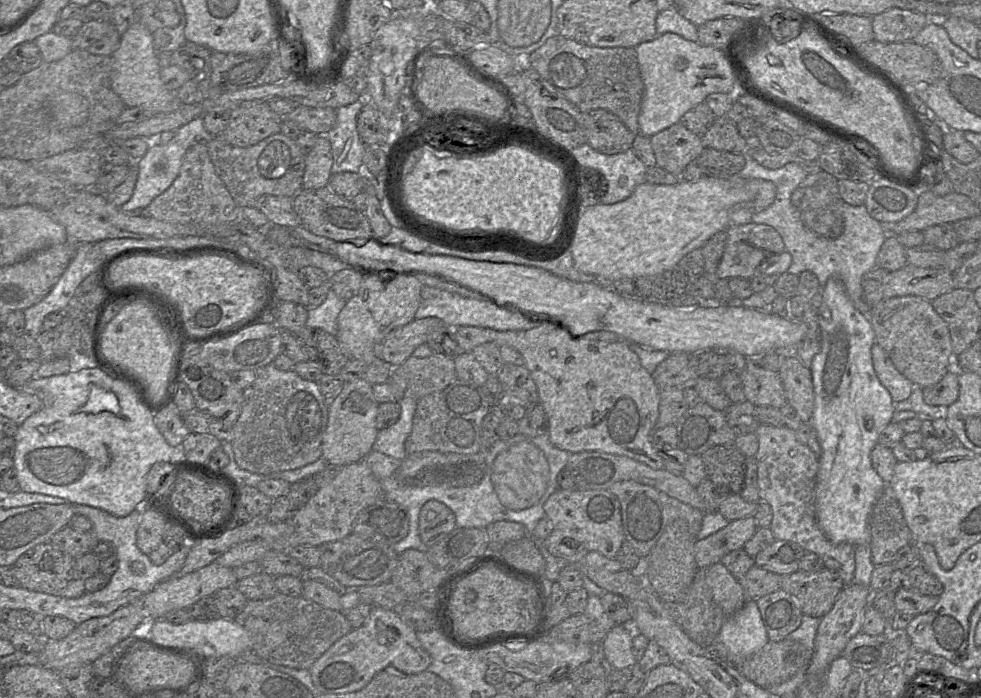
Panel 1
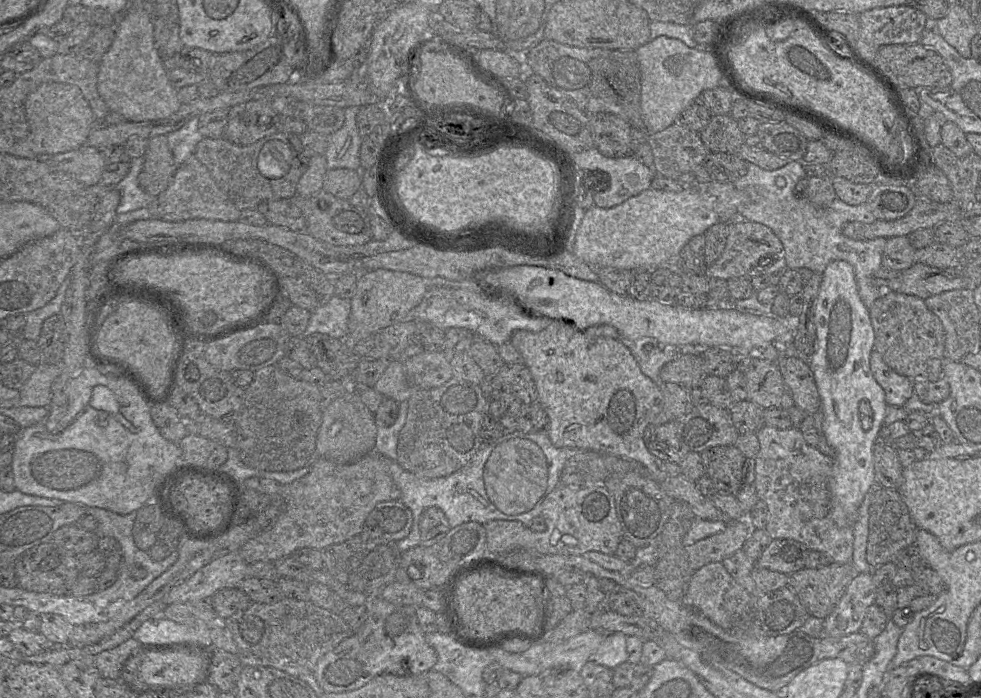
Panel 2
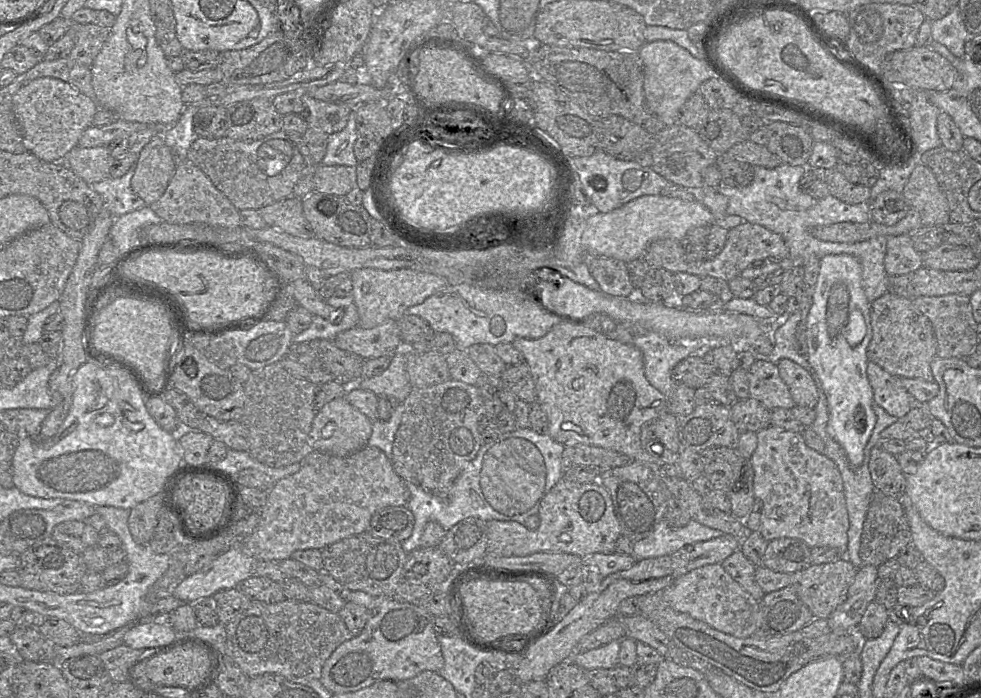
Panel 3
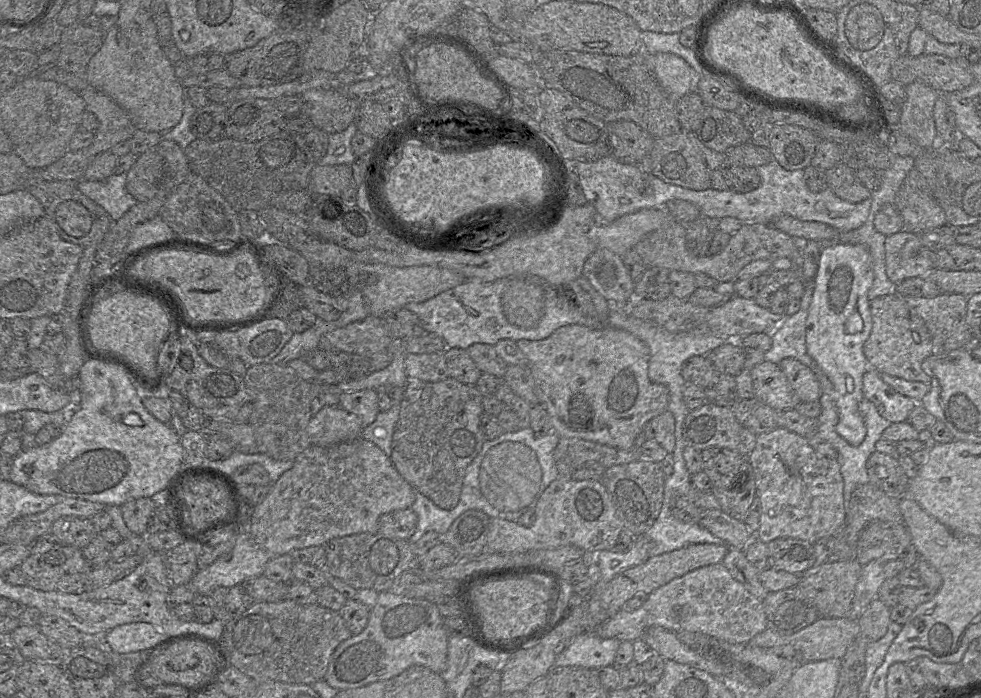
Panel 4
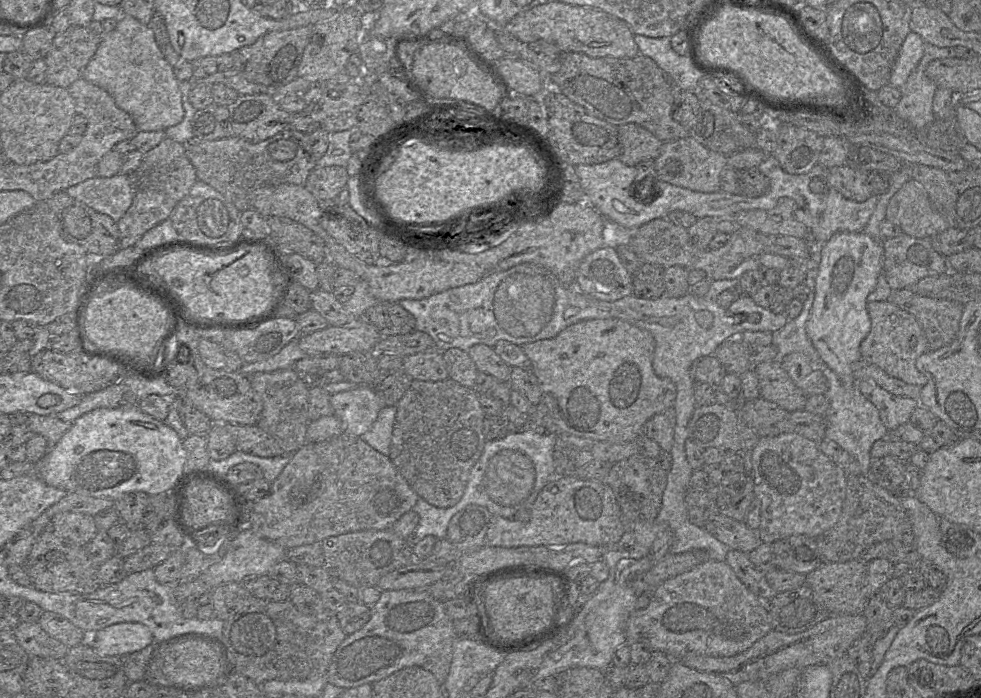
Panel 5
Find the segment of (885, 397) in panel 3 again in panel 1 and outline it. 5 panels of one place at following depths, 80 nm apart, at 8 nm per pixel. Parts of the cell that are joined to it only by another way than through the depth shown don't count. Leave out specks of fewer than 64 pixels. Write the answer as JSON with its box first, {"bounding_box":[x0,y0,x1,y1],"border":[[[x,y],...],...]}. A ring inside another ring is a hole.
{"bounding_box":[871,342,914,402],"border":[[[876,342],[872,346],[871,356],[875,373],[889,391],[893,402],[906,400],[913,391],[914,383],[897,370],[888,354]]]}

